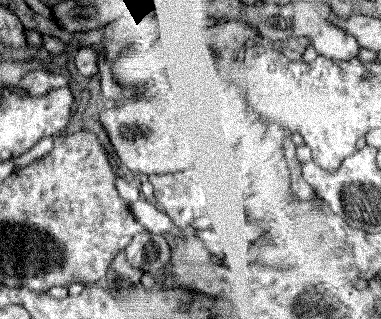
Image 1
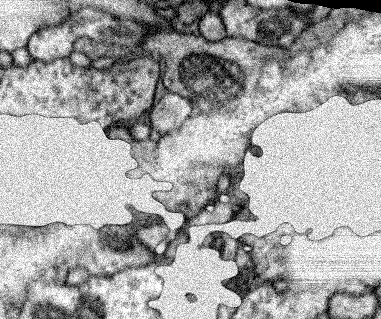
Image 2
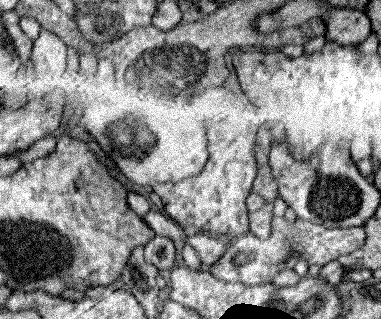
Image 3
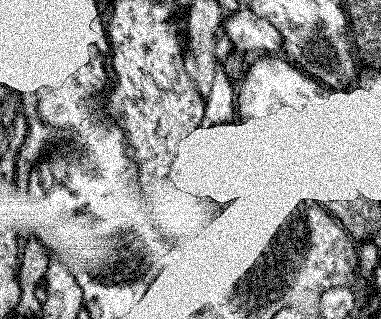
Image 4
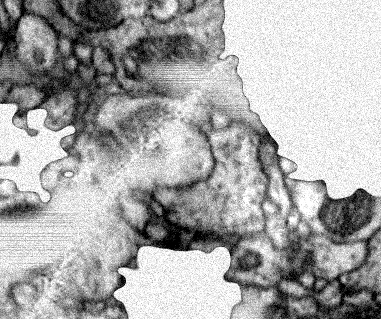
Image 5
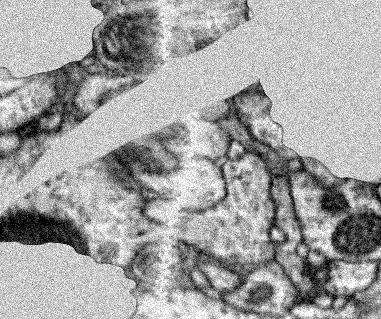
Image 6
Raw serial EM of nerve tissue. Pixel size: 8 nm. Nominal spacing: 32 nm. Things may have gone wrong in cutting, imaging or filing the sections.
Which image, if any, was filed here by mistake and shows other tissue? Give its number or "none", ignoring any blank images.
4

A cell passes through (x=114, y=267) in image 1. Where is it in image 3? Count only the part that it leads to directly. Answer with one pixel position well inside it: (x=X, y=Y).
(x=141, y=278)

